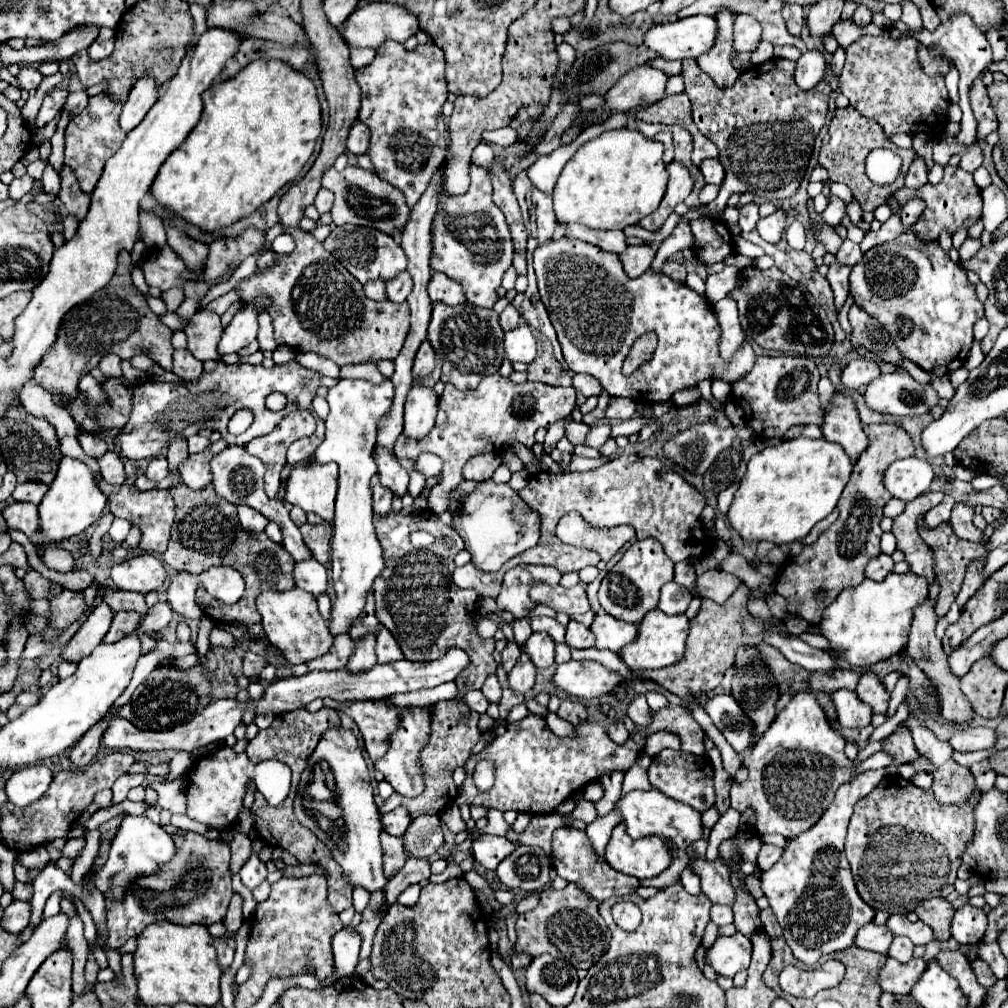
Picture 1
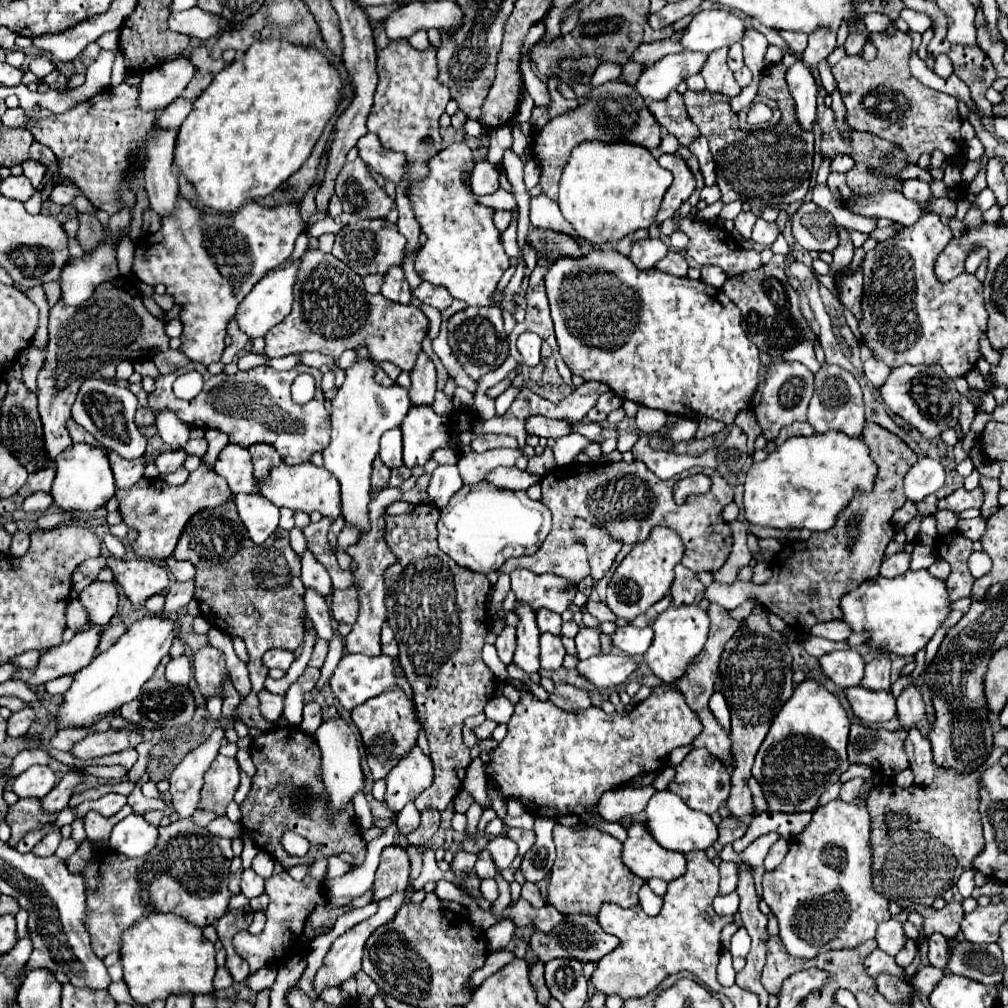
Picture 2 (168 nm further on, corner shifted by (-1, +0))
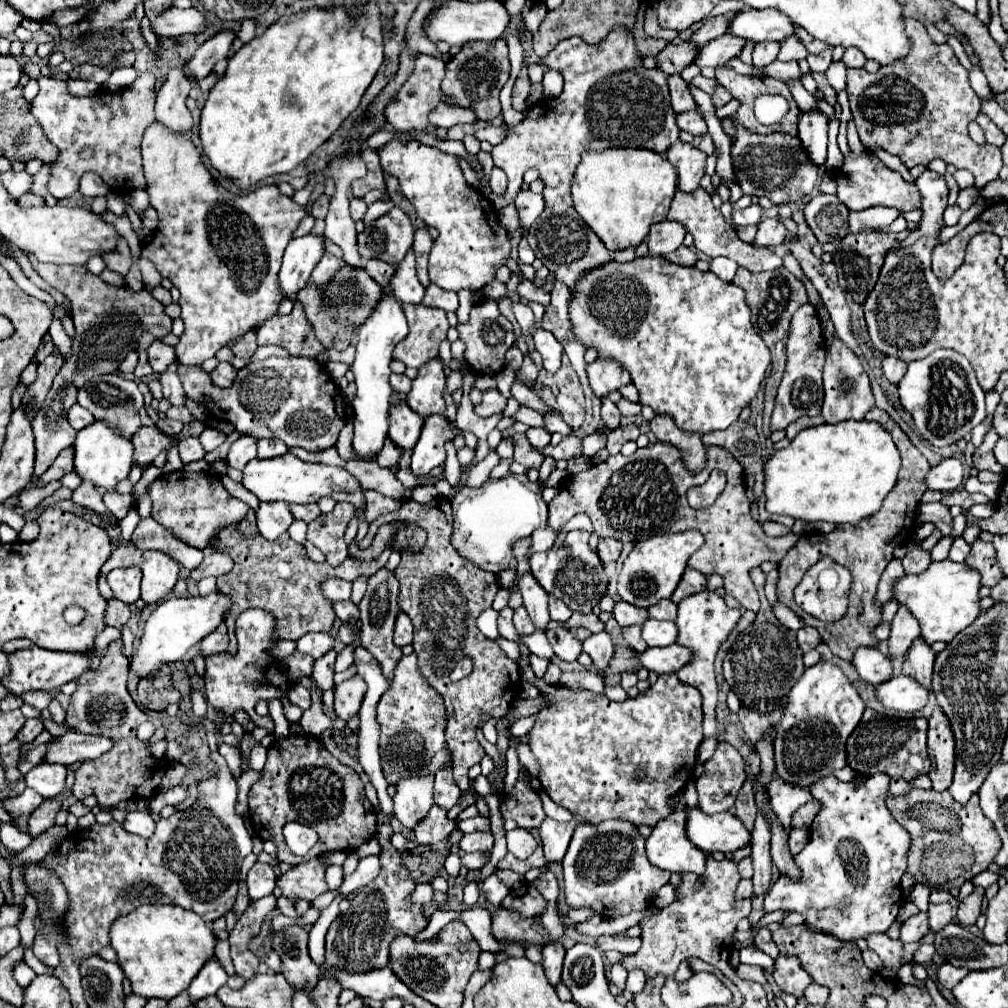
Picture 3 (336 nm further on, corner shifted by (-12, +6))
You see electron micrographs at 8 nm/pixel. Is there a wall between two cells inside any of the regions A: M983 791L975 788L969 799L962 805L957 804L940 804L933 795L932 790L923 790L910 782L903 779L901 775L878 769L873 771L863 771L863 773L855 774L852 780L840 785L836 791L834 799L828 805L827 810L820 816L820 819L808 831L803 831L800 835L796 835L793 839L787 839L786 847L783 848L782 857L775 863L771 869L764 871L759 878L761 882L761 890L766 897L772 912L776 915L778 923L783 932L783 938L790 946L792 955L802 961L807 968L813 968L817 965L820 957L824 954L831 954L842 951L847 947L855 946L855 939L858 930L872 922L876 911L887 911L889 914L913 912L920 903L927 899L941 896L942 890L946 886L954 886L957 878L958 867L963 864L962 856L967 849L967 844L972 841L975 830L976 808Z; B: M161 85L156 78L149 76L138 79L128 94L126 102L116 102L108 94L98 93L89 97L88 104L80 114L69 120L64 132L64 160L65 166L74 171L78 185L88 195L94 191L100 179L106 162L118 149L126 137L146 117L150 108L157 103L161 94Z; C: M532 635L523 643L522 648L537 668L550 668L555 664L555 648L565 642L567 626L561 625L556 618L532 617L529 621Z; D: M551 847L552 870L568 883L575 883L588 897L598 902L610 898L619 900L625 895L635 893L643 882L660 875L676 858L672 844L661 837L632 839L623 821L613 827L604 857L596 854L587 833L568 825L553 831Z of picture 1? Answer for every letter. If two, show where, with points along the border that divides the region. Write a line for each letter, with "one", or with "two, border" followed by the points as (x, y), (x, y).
A: two, border (891, 772), (852, 807), (844, 844), (844, 852), (856, 890), (876, 910)
B: two, border (123, 103), (118, 117), (118, 124), (123, 130), (127, 131)
C: two, border (533, 632), (544, 631), (557, 643)
D: two, border (604, 856), (605, 860), (613, 868), (633, 875), (642, 882)

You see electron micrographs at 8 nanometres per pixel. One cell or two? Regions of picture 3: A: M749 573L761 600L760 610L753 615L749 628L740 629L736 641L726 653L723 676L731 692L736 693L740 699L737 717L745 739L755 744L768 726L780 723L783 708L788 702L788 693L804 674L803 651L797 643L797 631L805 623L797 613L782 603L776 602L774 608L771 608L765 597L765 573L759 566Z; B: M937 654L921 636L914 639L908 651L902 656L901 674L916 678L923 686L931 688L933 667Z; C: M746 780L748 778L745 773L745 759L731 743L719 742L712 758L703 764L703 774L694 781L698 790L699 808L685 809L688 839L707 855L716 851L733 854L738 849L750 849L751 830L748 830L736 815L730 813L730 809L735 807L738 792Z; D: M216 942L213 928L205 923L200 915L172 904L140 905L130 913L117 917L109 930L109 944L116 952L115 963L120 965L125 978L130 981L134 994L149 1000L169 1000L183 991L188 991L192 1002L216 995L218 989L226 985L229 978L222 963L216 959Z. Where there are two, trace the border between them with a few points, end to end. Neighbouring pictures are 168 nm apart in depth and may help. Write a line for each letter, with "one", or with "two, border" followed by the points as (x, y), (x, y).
A: two, border (773, 608), (772, 612), (775, 618), (781, 624), (796, 632)
B: one
C: two, border (699, 807), (707, 814), (714, 814), (725, 810), (729, 812)
D: two, border (214, 955), (211, 955), (205, 961), (193, 977), (187, 990)

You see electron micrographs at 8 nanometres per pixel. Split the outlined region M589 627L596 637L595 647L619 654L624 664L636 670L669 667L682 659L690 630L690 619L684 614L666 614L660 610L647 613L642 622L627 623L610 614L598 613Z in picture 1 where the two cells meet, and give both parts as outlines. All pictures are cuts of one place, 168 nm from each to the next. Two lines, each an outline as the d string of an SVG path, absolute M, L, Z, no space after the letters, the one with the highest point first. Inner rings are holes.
M660 610L647 613L639 623L636 641L621 648L619 657L629 668L656 670L669 667L682 659L690 630L690 619L684 614L666 614Z
M598 613L589 627L596 637L595 647L620 654L621 648L636 641L639 624L615 619L610 614Z

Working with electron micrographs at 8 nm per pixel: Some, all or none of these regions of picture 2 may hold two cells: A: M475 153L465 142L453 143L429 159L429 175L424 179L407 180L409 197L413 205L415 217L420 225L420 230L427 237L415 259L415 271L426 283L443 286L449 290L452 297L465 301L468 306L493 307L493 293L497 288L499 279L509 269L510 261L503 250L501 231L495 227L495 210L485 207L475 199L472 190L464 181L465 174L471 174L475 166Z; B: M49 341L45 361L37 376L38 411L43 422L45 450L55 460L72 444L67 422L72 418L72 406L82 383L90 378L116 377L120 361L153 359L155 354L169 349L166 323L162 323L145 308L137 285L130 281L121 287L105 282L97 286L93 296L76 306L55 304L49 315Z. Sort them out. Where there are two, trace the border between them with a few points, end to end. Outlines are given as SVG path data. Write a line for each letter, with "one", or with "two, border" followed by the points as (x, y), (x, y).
A: one
B: one

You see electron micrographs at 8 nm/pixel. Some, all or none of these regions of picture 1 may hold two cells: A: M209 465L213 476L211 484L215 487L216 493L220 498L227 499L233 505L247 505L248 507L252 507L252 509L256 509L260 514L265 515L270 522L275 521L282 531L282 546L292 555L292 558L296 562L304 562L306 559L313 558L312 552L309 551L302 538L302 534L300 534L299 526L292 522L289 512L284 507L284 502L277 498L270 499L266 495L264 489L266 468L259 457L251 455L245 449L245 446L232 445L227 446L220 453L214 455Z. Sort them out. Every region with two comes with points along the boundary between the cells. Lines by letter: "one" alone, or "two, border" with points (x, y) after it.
A: one

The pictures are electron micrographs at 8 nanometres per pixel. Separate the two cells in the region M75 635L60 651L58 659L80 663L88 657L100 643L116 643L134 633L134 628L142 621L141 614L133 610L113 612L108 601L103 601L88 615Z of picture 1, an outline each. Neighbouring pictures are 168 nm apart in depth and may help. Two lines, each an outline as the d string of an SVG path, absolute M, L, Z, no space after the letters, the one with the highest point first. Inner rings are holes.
M103 601L88 615L88 619L82 623L75 635L65 645L64 650L60 651L58 659L80 663L81 659L88 657L96 649L110 630L110 624L115 612L109 606L108 601Z
M126 610L115 612L112 624L110 624L110 630L106 633L103 639L103 643L116 643L123 637L134 633L134 628L142 621L141 614L134 612L133 610Z

